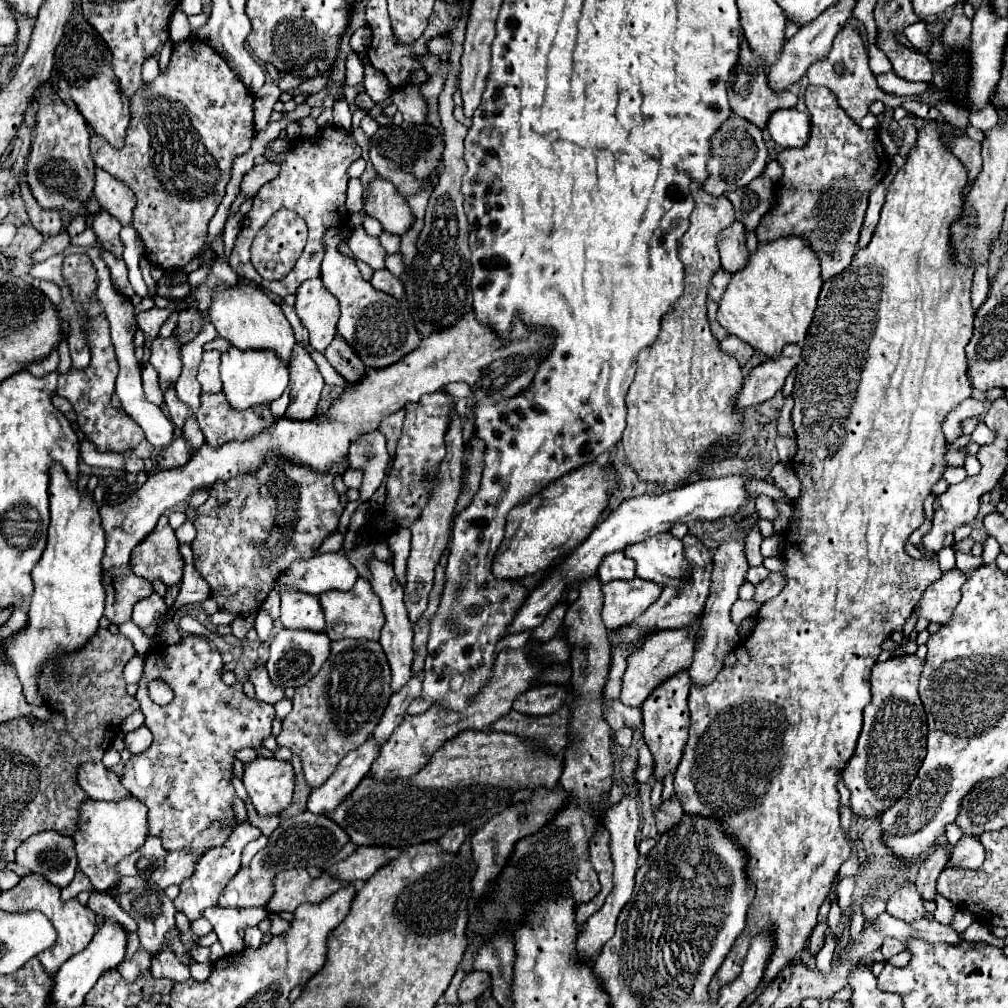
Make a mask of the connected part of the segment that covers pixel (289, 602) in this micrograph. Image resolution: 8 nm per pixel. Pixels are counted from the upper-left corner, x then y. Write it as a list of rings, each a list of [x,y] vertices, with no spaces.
[[[284,592],[282,594],[282,616],[280,622],[284,628],[300,628],[322,632],[326,628],[324,612],[316,596],[304,592]]]

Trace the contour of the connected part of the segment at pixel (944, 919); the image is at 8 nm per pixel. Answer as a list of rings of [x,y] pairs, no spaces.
[[[937,894],[935,897],[936,910],[934,912],[934,919],[941,924],[950,925],[952,918],[957,910],[957,907],[942,895]]]

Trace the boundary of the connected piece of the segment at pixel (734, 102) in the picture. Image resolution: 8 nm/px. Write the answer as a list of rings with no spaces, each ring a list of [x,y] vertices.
[[[742,38],[740,42],[740,54],[738,60],[730,72],[730,80],[728,80],[728,100],[730,100],[730,108],[734,114],[744,116],[746,120],[752,120],[752,124],[756,124],[758,128],[766,128],[768,116],[778,110],[778,108],[792,108],[796,106],[796,94],[794,92],[774,92],[768,86],[768,66],[764,62],[764,56],[756,54],[750,44],[746,42],[746,38]]]

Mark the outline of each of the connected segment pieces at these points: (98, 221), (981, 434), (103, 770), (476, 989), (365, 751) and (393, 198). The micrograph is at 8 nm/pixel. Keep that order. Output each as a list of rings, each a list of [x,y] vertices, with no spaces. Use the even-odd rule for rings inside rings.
[[[100,210],[100,212],[94,214],[92,230],[98,236],[98,240],[102,242],[102,246],[108,252],[112,252],[116,258],[122,258],[122,250],[124,250],[124,246],[122,246],[122,242],[118,238],[120,228],[122,228],[122,224],[116,218],[112,218],[106,210]]]
[[[980,422],[980,424],[976,426],[976,430],[972,432],[972,440],[978,442],[980,446],[982,446],[982,444],[990,444],[994,438],[996,438],[996,434],[992,434],[984,422]]]
[[[80,764],[78,784],[92,800],[118,800],[128,794],[126,788],[120,784],[120,778],[104,764]]]
[[[470,972],[464,976],[462,984],[460,984],[460,990],[458,990],[458,1000],[460,1002],[474,1002],[480,998],[480,994],[490,988],[492,980],[488,976],[488,972]]]
[[[370,736],[360,748],[352,750],[342,762],[340,768],[336,768],[334,776],[330,776],[322,786],[314,788],[308,796],[308,810],[312,814],[326,814],[340,800],[344,800],[356,786],[358,782],[370,772],[370,766],[380,754],[380,744]]]
[[[374,176],[368,184],[364,212],[376,218],[390,234],[404,232],[404,228],[408,228],[408,220],[412,220],[412,216],[408,216],[408,204],[404,204],[404,198],[396,196],[396,188],[392,188],[392,184],[380,176]]]

